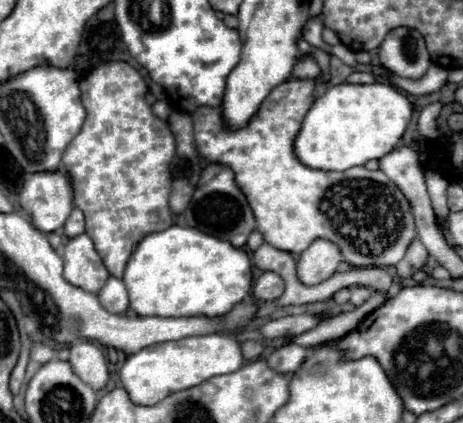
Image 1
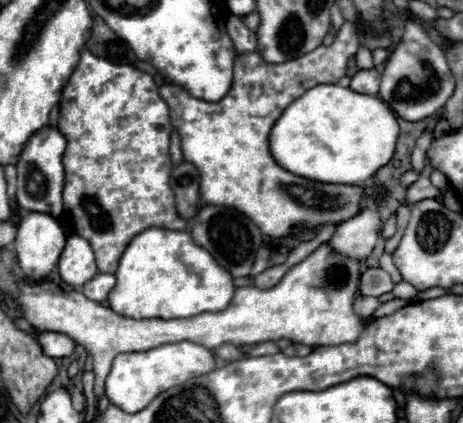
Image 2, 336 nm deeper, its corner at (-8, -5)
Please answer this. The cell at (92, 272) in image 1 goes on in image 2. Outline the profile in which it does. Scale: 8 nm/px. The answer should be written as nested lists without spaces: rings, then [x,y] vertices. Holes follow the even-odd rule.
[[[70,235],[64,247],[64,253],[60,255],[58,269],[64,283],[76,289],[84,287],[98,273],[94,253],[88,241],[84,241],[78,235]]]

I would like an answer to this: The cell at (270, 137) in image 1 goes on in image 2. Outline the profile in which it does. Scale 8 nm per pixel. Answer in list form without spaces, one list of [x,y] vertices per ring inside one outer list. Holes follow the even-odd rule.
[[[344,23],[330,47],[320,45],[312,53],[306,53],[302,57],[290,59],[280,65],[268,65],[262,61],[258,51],[252,53],[240,53],[236,57],[234,65],[234,81],[230,91],[226,93],[224,99],[218,103],[208,103],[196,97],[190,97],[186,89],[178,85],[162,85],[160,95],[170,107],[170,119],[176,131],[180,133],[182,139],[182,153],[188,163],[194,163],[198,173],[200,173],[200,195],[208,205],[226,205],[234,207],[240,213],[244,213],[252,223],[260,227],[260,231],[266,237],[288,237],[292,233],[292,225],[340,225],[358,213],[364,211],[360,201],[364,197],[370,199],[386,199],[388,197],[388,187],[372,187],[366,189],[362,185],[330,185],[330,183],[320,183],[320,181],[310,181],[304,177],[298,177],[280,165],[276,165],[270,149],[268,149],[268,129],[272,129],[272,121],[284,113],[284,109],[300,97],[300,93],[306,93],[308,89],[320,85],[320,83],[338,83],[346,75],[346,65],[348,65],[348,55],[354,55],[360,47],[358,41],[358,29],[354,23]]]

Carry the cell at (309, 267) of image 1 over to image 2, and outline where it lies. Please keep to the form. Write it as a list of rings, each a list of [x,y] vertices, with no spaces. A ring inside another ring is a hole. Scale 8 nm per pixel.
[[[364,209],[360,215],[336,227],[330,245],[336,253],[344,253],[344,257],[352,257],[356,261],[364,261],[378,239],[380,217],[376,209]]]

